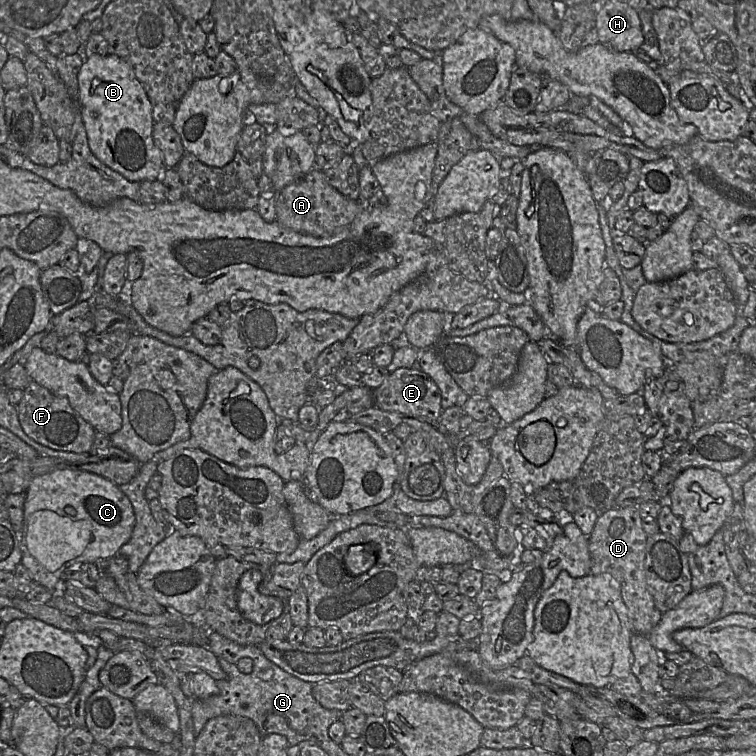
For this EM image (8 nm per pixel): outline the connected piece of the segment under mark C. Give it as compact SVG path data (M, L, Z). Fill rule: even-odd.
M55 470L33 478L24 494L25 502L23 513L25 521L25 546L22 546L21 549L21 564L27 568L32 576L33 581L41 584L43 587L47 588L55 594L60 592L60 585L62 581L66 580L67 573L78 568L83 563L100 564L100 562L109 560L110 558L119 554L120 548L125 543L127 543L131 537L135 525L135 514L131 502L129 501L128 497L120 490L118 485L102 476L81 470Z

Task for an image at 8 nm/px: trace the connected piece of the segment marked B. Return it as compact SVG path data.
M114 54L85 58L78 73L79 109L93 154L105 165L131 181L160 180L164 165L162 152L153 140L154 119L151 102L133 68Z

